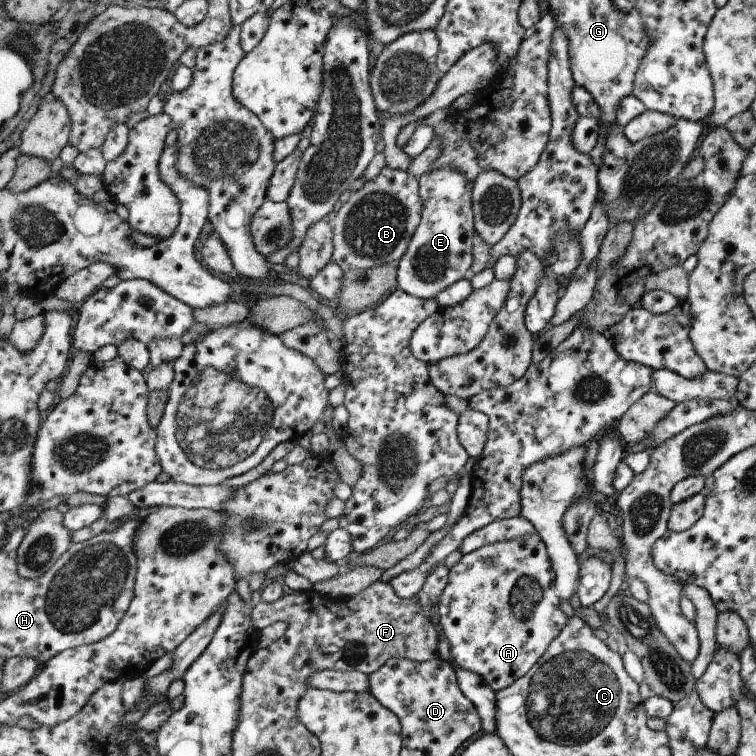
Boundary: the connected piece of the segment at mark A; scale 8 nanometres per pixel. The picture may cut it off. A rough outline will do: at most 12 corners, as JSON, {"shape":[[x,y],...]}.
{"shape":[[539,533],[452,566],[455,668],[499,693],[571,617]]}

